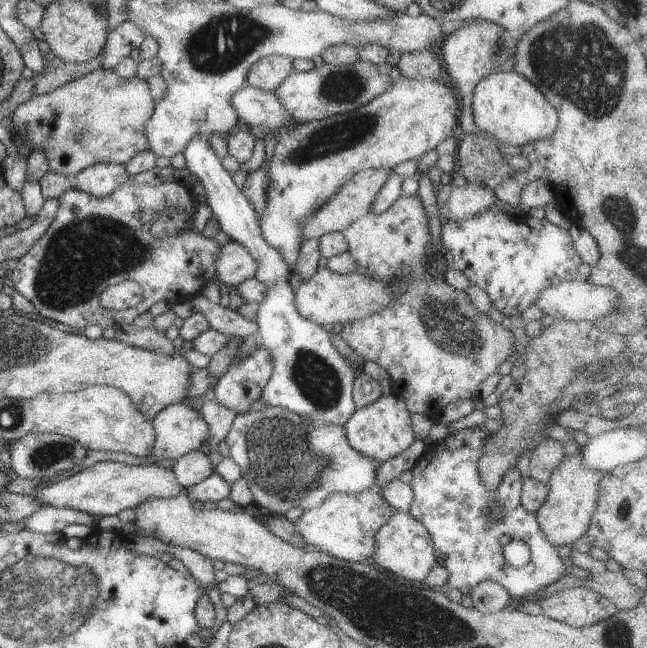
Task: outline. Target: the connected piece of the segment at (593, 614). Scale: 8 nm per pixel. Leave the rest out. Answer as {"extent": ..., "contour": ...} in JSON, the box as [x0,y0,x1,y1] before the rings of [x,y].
{"extent":[539,588,617,627],"contour":[[[570,588],[546,596],[539,602],[542,615],[571,627],[592,626],[616,614],[617,606],[588,588]]]}

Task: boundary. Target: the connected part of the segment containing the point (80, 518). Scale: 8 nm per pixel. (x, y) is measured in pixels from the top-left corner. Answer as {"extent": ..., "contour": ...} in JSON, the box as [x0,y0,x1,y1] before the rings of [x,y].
{"extent":[22,506,99,533],"contour":[[[46,506],[38,508],[32,516],[22,520],[24,529],[36,533],[61,532],[70,524],[82,524],[94,527],[99,519],[92,514],[74,508]]]}

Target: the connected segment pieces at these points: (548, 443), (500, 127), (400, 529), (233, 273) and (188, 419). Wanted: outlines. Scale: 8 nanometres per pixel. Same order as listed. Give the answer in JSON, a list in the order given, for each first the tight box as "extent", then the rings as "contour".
[{"extent":[529,438,564,484],"contour":[[[547,438],[533,449],[529,478],[548,484],[554,469],[564,458],[564,444],[557,439]]]},{"extent":[472,71,558,146],"contour":[[[498,71],[482,78],[474,87],[472,108],[476,126],[501,144],[519,146],[552,136],[558,126],[555,106],[528,78],[516,71]]]},{"extent":[375,511,437,582],"contour":[[[396,511],[394,516],[376,532],[375,566],[392,572],[404,580],[424,582],[430,570],[437,564],[432,536],[409,512]]]},{"extent":[216,241,258,286],"contour":[[[229,241],[216,258],[216,278],[220,284],[238,286],[247,278],[254,277],[258,262],[250,256],[248,249],[238,241]]]},{"extent":[148,402,210,462],"contour":[[[187,402],[167,406],[152,420],[155,442],[148,454],[148,462],[176,461],[188,452],[200,450],[202,444],[210,440],[210,426],[202,413],[192,409]]]}]

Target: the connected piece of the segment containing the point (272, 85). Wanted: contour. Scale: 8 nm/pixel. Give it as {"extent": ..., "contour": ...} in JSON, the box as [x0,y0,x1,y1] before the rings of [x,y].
{"extent":[247,55,296,91],"contour":[[[282,55],[260,58],[248,71],[247,84],[265,91],[275,91],[288,76],[296,74],[294,59]]]}

